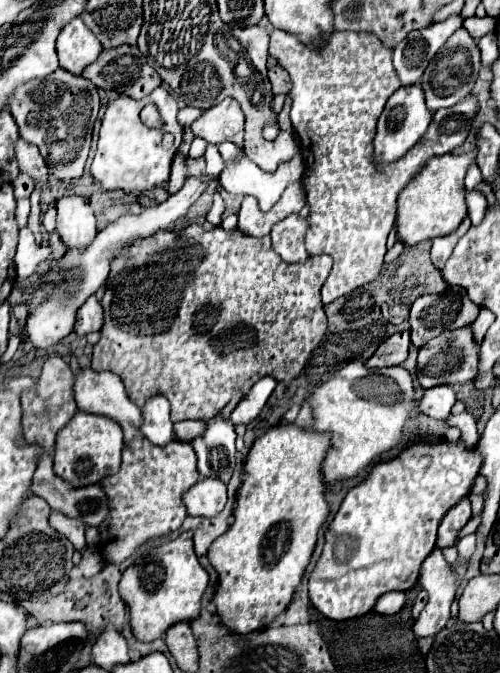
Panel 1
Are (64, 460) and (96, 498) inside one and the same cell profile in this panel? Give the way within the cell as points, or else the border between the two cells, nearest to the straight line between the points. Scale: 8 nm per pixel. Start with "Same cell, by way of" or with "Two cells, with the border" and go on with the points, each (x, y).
Two cells, with the border (51, 452), (54, 473), (67, 484), (70, 484), (71, 488), (86, 488), (87, 486), (100, 483)

